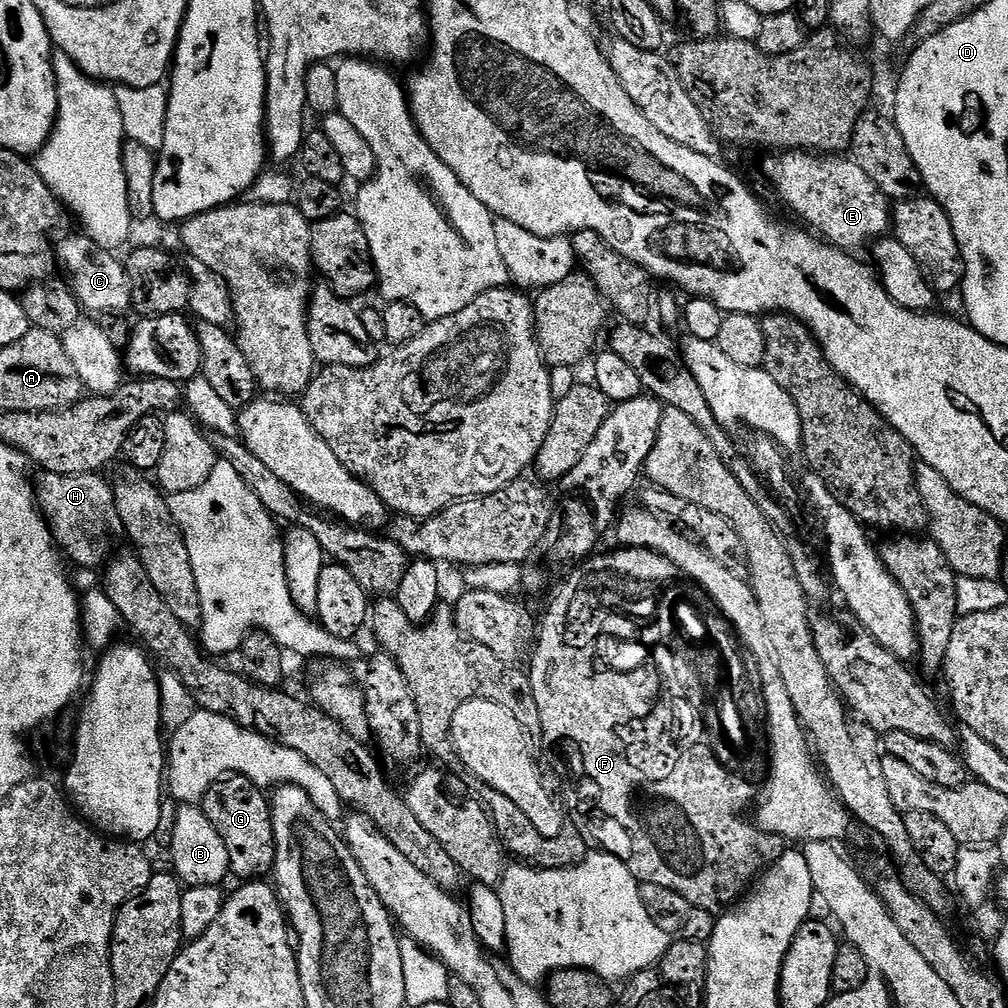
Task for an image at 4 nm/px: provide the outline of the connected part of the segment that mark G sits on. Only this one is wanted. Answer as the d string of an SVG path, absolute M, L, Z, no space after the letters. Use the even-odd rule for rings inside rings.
M235 774L221 778L210 786L204 796L202 807L206 818L218 830L218 838L226 842L226 854L230 854L230 872L233 877L241 876L244 882L253 878L264 878L272 872L276 861L272 806L267 795L263 796L261 785L250 782Z

